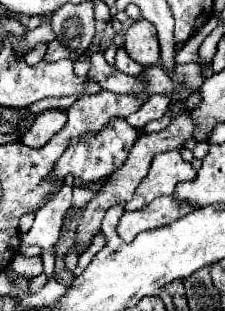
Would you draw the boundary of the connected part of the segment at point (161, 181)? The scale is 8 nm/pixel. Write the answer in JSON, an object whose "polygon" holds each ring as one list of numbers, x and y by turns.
{"polygon":[[166,152,162,156,154,156,154,164,150,166,150,172,138,186,134,200,124,206,126,211,142,210,148,206,154,198,164,194,174,194,176,186,184,180,194,180,196,170,192,164,184,162,180,152]]}

